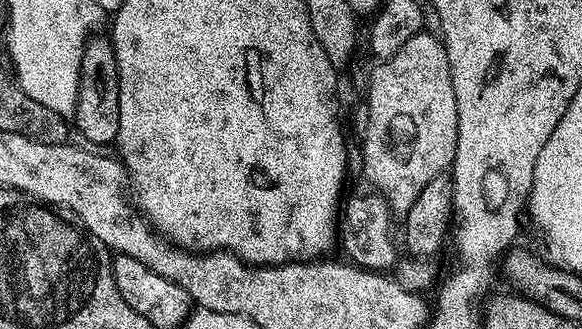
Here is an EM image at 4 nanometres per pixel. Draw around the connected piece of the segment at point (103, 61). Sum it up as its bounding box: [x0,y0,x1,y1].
[72,37,120,148]

